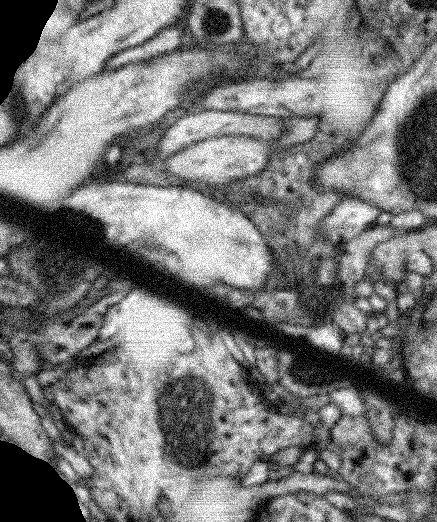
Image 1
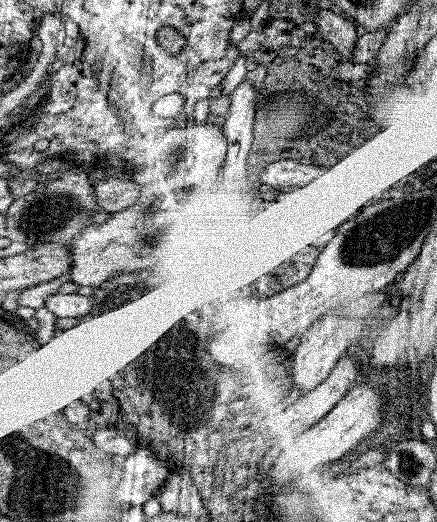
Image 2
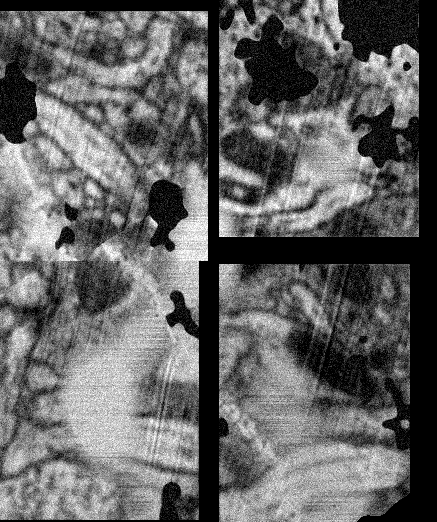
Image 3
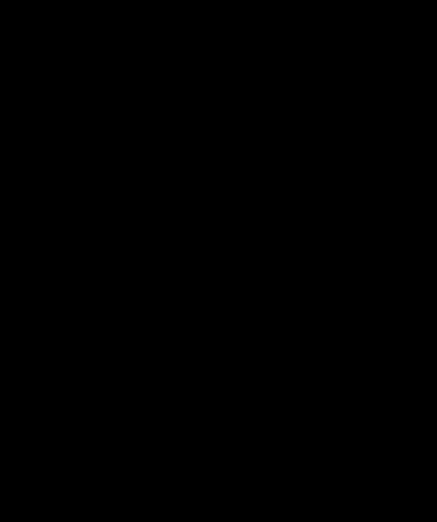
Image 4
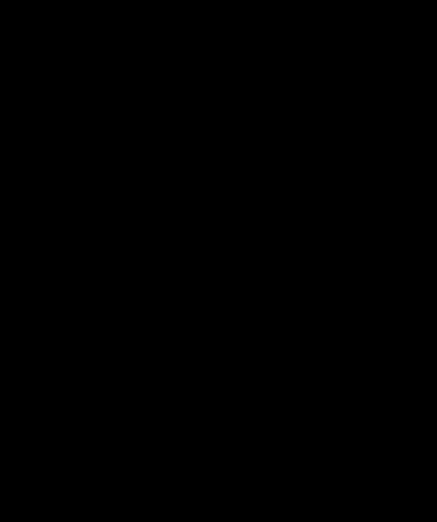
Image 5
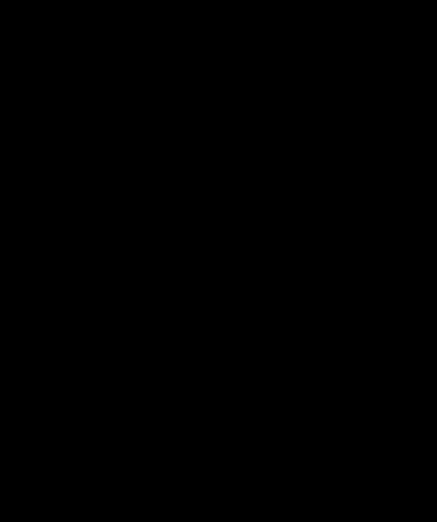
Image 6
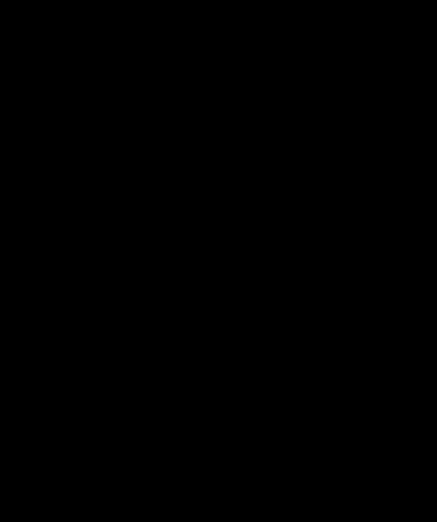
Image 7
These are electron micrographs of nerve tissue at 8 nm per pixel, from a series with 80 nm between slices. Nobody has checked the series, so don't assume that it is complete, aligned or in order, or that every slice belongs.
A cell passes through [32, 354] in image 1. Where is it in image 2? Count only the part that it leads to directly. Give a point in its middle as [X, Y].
[342, 33]

